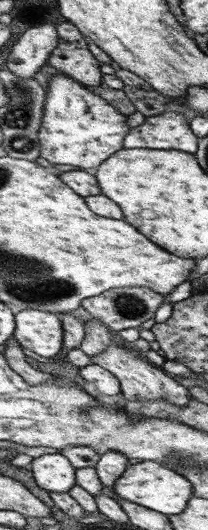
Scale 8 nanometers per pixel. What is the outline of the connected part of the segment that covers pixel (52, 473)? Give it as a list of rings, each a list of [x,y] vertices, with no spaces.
[[[59,451],[33,458],[29,469],[35,483],[48,492],[69,492],[77,483],[76,467]]]

